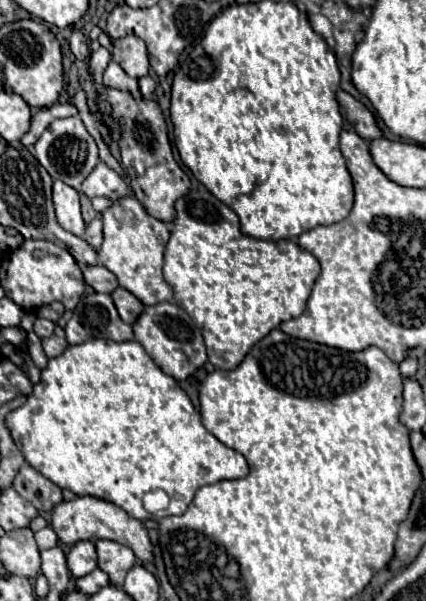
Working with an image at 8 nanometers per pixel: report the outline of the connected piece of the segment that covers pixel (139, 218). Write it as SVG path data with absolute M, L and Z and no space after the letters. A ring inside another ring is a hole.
M132 196L112 202L112 206L100 214L100 220L104 224L104 242L98 250L98 262L106 266L118 278L118 284L132 292L144 306L172 300L174 292L160 272L166 240L170 238L168 226L148 216L142 204Z

